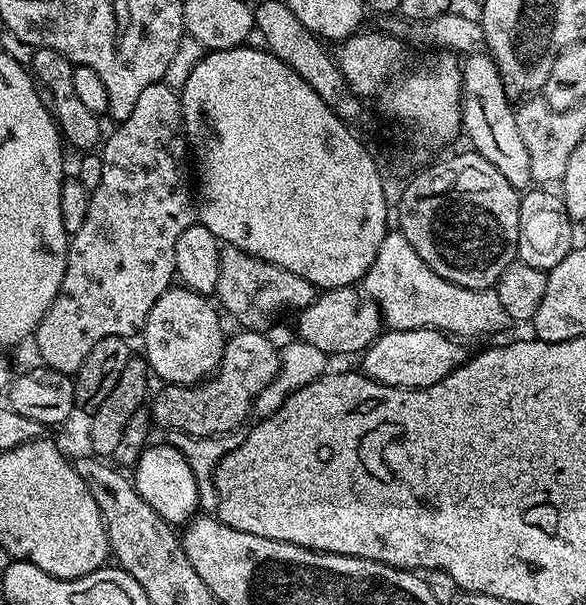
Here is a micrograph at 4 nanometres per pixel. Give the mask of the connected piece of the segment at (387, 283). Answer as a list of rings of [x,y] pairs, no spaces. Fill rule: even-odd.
[[[399,232],[386,233],[371,268],[365,273],[363,290],[377,303],[384,325],[391,330],[431,328],[442,330],[458,340],[470,340],[469,338],[485,338],[488,334],[497,334],[511,326],[507,312],[503,312],[503,303],[499,300],[496,289],[463,288],[459,284],[451,284],[451,280],[443,280],[443,276],[432,270]]]

